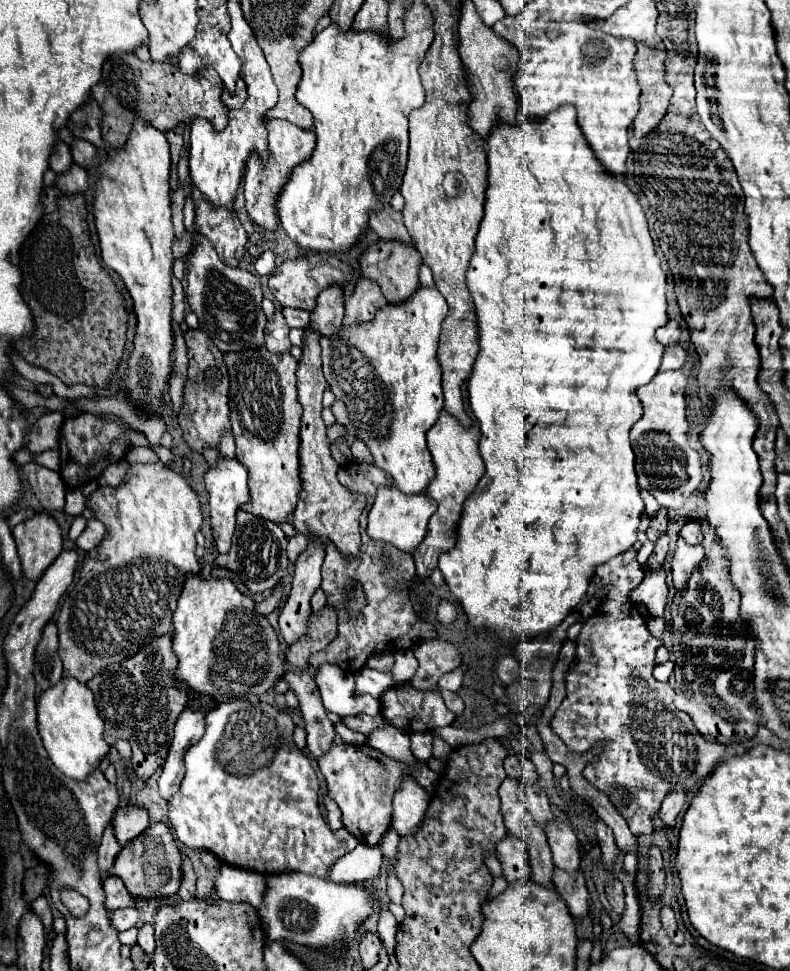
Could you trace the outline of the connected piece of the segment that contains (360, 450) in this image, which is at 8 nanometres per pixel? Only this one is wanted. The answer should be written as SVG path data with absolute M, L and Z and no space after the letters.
M356 439L356 441L352 443L352 455L354 455L354 459L360 461L360 463L372 463L372 455L368 453L368 447L366 447L360 439Z

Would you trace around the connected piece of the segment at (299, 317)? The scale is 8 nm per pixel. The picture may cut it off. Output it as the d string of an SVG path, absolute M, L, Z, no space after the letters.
M284 307L282 309L284 313L284 319L290 327L298 327L298 329L304 329L310 321L310 313L308 311L302 311L302 309L292 309L292 307Z

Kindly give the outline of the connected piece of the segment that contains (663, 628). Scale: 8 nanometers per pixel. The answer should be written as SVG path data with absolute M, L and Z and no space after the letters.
M650 618L647 621L647 627L650 633L658 638L663 638L664 635L669 631L668 623L664 618Z

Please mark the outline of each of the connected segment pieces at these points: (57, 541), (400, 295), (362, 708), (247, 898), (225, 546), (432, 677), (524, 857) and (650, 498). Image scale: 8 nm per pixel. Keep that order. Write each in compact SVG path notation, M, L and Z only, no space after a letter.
M38 511L12 529L22 571L36 581L62 551L62 533L52 515Z
M378 241L378 243L370 243L362 255L360 255L360 267L362 267L362 275L376 281L386 297L386 301L392 303L400 303L406 297L410 297L420 281L418 281L418 267L422 265L420 253L412 247L412 245L404 245L400 241Z
M320 665L314 671L314 683L320 691L326 711L332 711L340 717L348 715L380 715L380 701L370 695L358 693L354 685L354 675L344 673L336 665Z
M224 863L214 881L214 889L224 901L244 901L252 907L260 907L266 891L266 881L264 875L256 871L236 869Z
M218 457L216 467L208 467L204 473L204 483L206 483L206 491L208 491L208 503L210 503L210 521L212 521L212 537L214 543L218 547L220 553L228 553L230 549L230 539L236 527L236 511L240 509L242 503L250 501L250 493L248 493L248 471L244 469L244 465L240 465L240 461L236 459L226 459L226 457Z
M438 637L420 641L420 645L412 647L412 653L418 659L418 669L410 683L414 689L422 689L422 691L438 689L436 687L438 679L444 673L454 671L462 659L460 651L454 645L450 645Z
M510 833L496 843L496 857L502 865L504 879L508 883L522 883L530 879L530 861L528 861L528 849Z
M641 490L640 494L645 504L646 515L650 518L660 509L660 505L650 491Z

